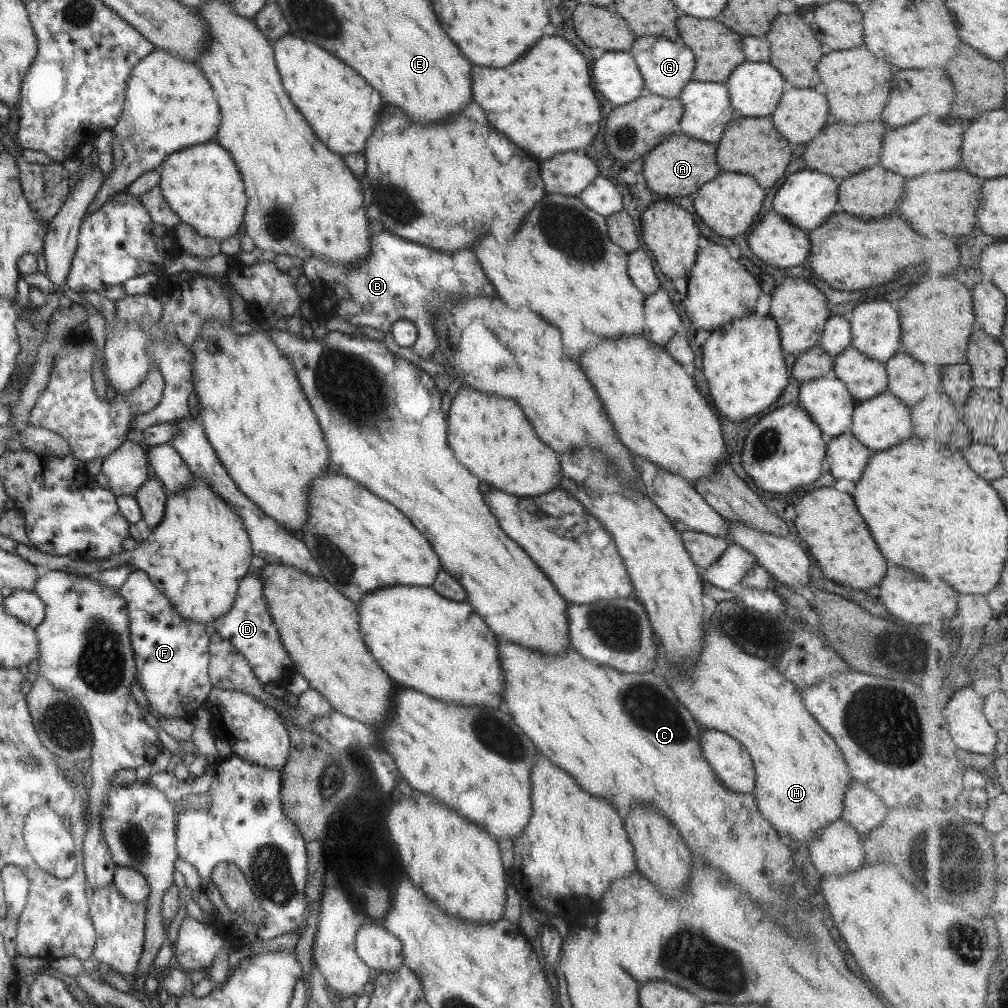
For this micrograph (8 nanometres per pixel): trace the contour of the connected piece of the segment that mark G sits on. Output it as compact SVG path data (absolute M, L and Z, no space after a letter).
M641 36L633 42L633 48L629 50L629 54L641 73L644 93L677 99L683 86L691 81L694 56L691 49L681 42L675 44L675 42L669 42L661 36Z

